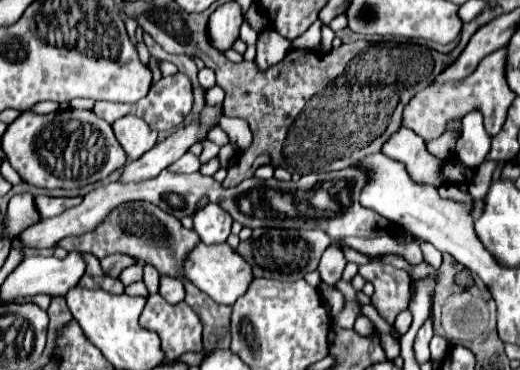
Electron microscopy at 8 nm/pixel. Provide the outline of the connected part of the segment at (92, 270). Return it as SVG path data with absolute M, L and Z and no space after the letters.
M84 253L84 263L86 263L86 271L84 271L84 277L78 283L80 287L86 287L86 289L104 289L104 291L108 291L112 295L124 293L122 281L104 275L102 269L100 269L100 261L96 257L92 257L90 253Z

